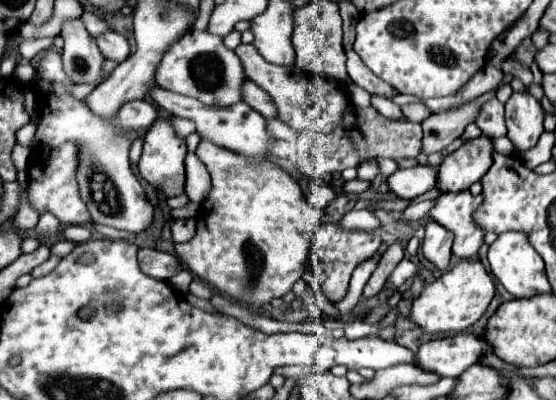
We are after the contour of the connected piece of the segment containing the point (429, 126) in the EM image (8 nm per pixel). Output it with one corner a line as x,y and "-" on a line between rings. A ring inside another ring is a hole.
487,92
457,110
431,114
427,120
423,120
421,154
433,154
445,150
455,138
459,138
465,126
475,120
475,112
479,112
479,104
483,104
483,100
487,98
495,98
495,92

